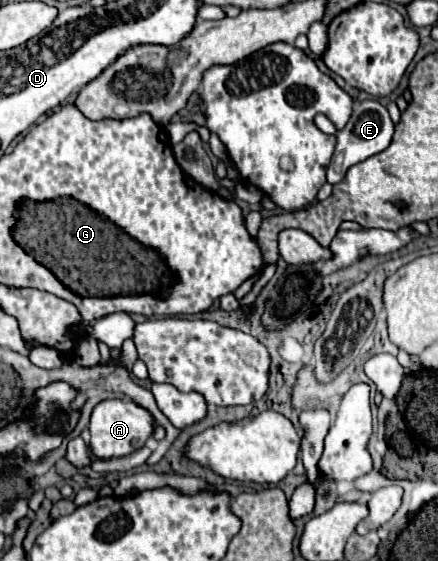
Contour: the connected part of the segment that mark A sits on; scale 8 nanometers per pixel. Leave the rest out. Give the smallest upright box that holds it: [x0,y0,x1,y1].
[90,400,154,460]

